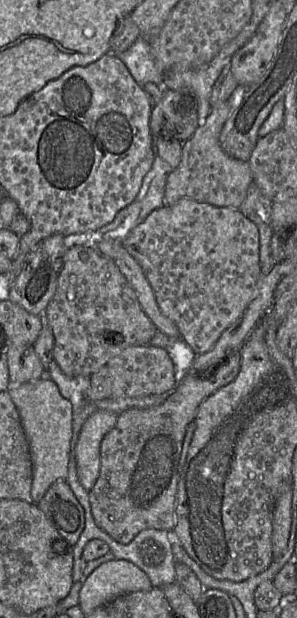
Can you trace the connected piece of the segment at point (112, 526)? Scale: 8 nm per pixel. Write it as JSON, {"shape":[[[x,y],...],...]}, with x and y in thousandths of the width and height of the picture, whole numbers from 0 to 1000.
{"shape":[[[798,566],[707,604],[636,602],[603,608],[579,636],[539,655],[492,662],[441,660],[394,673],[391,686],[340,714],[337,765],[313,790],[296,796],[323,850],[384,874],[431,880],[468,861],[502,854],[579,861],[589,850],[599,780],[613,764],[609,730],[630,689],[653,681],[673,654],[700,641],[795,612],[808,586],[811,570]]]}

